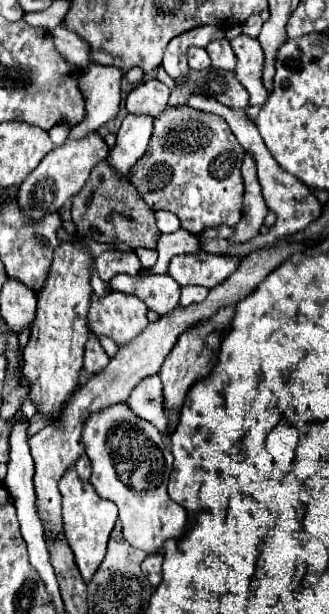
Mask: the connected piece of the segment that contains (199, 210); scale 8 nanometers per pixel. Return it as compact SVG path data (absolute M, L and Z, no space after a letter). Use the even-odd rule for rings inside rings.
M167 105L153 119L149 147L131 169L129 181L153 211L167 209L175 213L181 219L181 227L197 235L205 227L223 223L235 227L239 223L243 211L241 163L243 149L225 119L189 105Z

